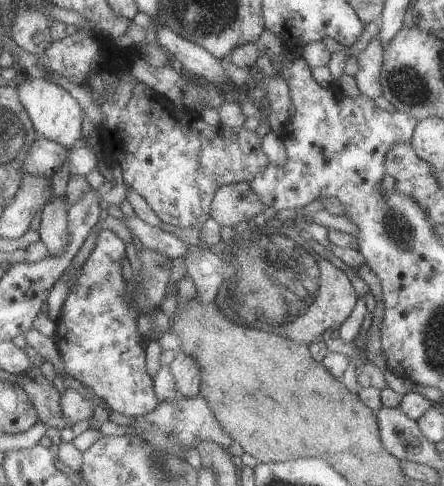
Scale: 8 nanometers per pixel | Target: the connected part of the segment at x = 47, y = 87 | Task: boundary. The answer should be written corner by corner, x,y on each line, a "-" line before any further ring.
30,77
17,88
19,98
32,117
39,136
63,144
68,150
73,149
75,142
83,136
83,117
85,116
84,109
73,94
54,81

